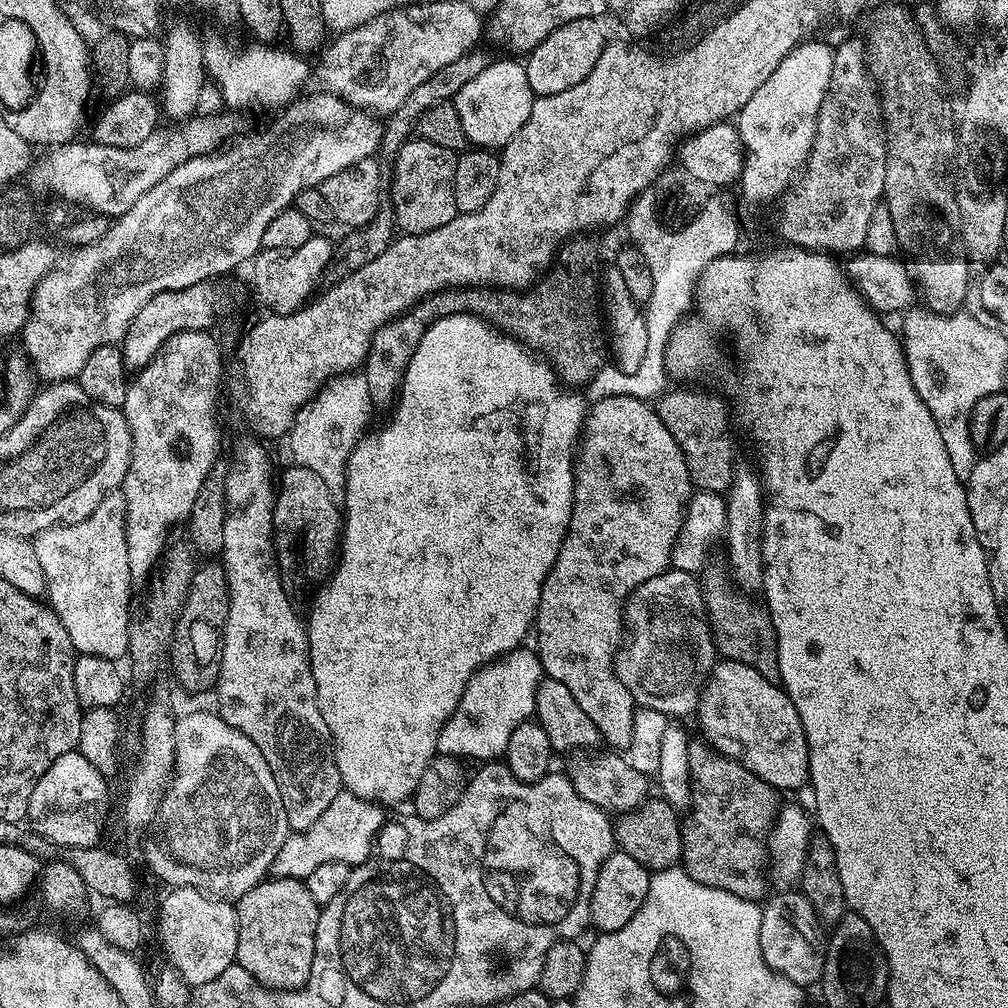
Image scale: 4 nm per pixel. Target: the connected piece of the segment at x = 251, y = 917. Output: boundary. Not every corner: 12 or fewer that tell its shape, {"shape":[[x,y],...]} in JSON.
{"shape":[[303,880],[235,901],[236,963],[265,988],[310,978],[321,910]]}

